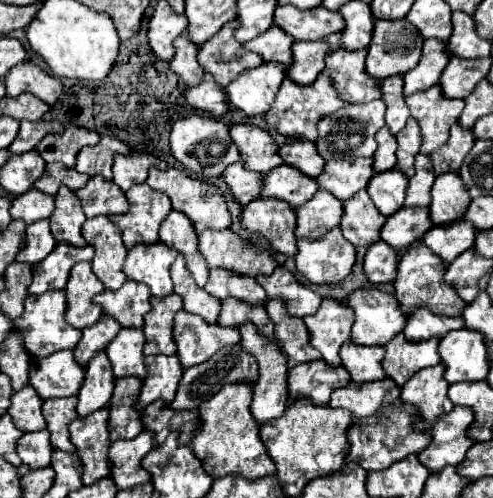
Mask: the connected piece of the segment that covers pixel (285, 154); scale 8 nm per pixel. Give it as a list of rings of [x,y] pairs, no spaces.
[[[305,139],[287,141],[279,153],[287,165],[297,167],[299,171],[303,171],[309,177],[321,175],[321,171],[325,167],[325,159],[317,153],[317,147],[313,141],[305,141]]]

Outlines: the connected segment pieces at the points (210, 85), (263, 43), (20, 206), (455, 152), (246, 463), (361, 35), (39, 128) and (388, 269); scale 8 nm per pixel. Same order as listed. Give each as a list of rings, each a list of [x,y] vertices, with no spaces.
[[[205,73],[203,81],[197,87],[187,89],[187,101],[191,107],[211,113],[213,117],[221,119],[231,107],[227,101],[227,93],[223,87],[219,87],[213,79],[213,75]]]
[[[273,25],[267,33],[259,35],[257,39],[251,39],[245,43],[245,49],[259,53],[265,61],[279,61],[279,63],[293,63],[293,51],[291,45],[295,39],[287,35],[281,27]]]
[[[31,187],[21,197],[15,197],[11,205],[11,217],[23,219],[25,223],[33,223],[39,219],[47,219],[53,213],[53,207],[55,201],[51,195],[45,195],[39,189]]]
[[[453,125],[449,141],[431,153],[435,173],[441,175],[447,171],[459,171],[465,155],[471,151],[473,143],[475,143],[475,137],[473,137],[471,129],[465,129],[461,125]]]
[[[231,383],[225,385],[213,399],[205,401],[199,407],[203,427],[193,439],[193,451],[201,457],[205,471],[219,479],[223,475],[239,473],[247,479],[259,479],[265,475],[275,473],[273,459],[265,451],[265,445],[259,437],[259,423],[251,415],[251,401],[253,401],[253,385],[249,383]]]
[[[349,1],[345,3],[345,7],[341,7],[341,15],[347,21],[347,27],[341,37],[343,47],[349,51],[367,47],[371,43],[373,23],[375,23],[371,7],[363,1]]]
[[[21,121],[21,129],[15,141],[7,147],[11,155],[21,155],[33,151],[37,143],[49,133],[61,133],[63,125],[59,121]]]
[[[377,241],[367,249],[363,269],[367,279],[375,285],[393,283],[397,277],[397,263],[399,263],[397,251],[389,247],[385,241]]]

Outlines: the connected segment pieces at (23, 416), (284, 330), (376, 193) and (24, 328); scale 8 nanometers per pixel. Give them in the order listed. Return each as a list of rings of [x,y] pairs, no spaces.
[[[27,385],[25,389],[11,395],[11,405],[7,413],[13,417],[15,427],[19,427],[21,431],[39,431],[47,427],[41,413],[41,403],[43,399],[37,395],[37,391]]]
[[[269,299],[267,313],[275,323],[275,337],[279,347],[289,357],[289,367],[321,357],[321,353],[309,343],[309,329],[305,327],[303,319],[289,315],[283,299]]]
[[[399,169],[375,173],[367,191],[369,191],[375,207],[385,217],[389,217],[403,207],[405,191],[407,191],[407,177]]]
[[[55,289],[55,291],[45,291],[41,295],[27,295],[25,311],[21,319],[15,319],[13,323],[15,323],[15,329],[23,333],[25,347],[33,357],[47,357],[55,351],[73,349],[79,343],[81,329],[75,329],[65,321],[65,311],[67,311],[65,291]]]

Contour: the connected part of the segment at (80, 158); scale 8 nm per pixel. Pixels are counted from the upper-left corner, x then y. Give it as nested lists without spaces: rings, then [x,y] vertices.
[[[101,135],[99,143],[97,145],[91,145],[91,147],[85,147],[79,155],[77,155],[77,165],[75,169],[79,173],[87,173],[87,175],[103,175],[107,181],[113,179],[113,159],[115,155],[119,153],[131,153],[131,149],[115,139],[115,137],[109,137],[109,135]]]

